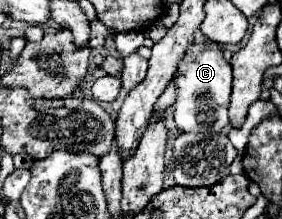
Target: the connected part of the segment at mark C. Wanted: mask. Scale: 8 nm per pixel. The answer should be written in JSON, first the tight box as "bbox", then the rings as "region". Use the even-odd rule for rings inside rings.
{"bbox":[174,40,232,134],"region":[[[206,40],[202,44],[192,42],[186,48],[186,56],[180,60],[174,76],[178,94],[174,100],[174,122],[182,132],[212,134],[222,132],[228,126],[228,102],[232,92],[232,66],[224,60],[216,42]]]}

